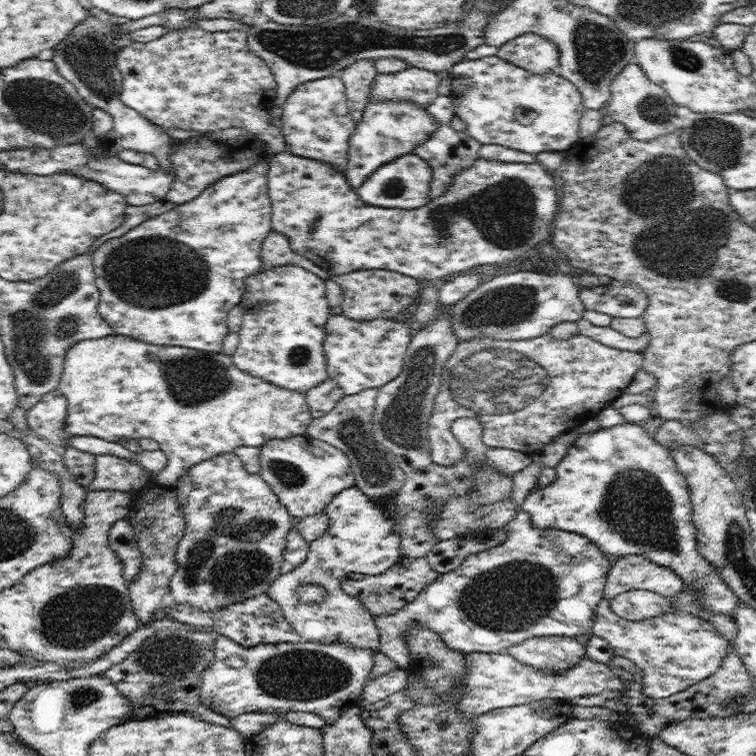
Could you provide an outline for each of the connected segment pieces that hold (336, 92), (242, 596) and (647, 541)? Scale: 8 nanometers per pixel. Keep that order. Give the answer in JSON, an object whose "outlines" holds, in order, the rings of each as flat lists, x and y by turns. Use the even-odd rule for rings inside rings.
{"outlines":[[[340,75,319,78,299,84,285,100,280,116,282,134,289,152,331,164,345,174,349,138,355,122,349,113,345,84]],[[226,452,210,460,203,460,195,464,184,476,178,479,178,482,176,482,173,487,174,496,176,496,179,502,179,510,183,512,187,524,185,526,184,536,177,546,176,560,178,568,170,580,170,592,173,596,173,602,182,604,188,603,191,604,192,607,201,608,203,611,214,612,217,608,222,608,226,605,242,602,253,596,267,593,270,586,274,583,274,580,281,575,287,534,295,525,296,521,292,518,288,509,279,501,278,496,274,494,270,485,261,477,261,474,250,474,234,452]],[[624,422,590,433,580,433,568,448,566,456,555,468,556,478,545,487,536,487,521,506,538,528,555,528,577,532,590,539,606,556,614,559,628,555,646,555,663,567,670,567,682,577,684,587,699,598,702,611,733,616,739,598,715,572,715,568,700,554,696,527,692,522,691,490,686,477,658,440,636,423]]]}

